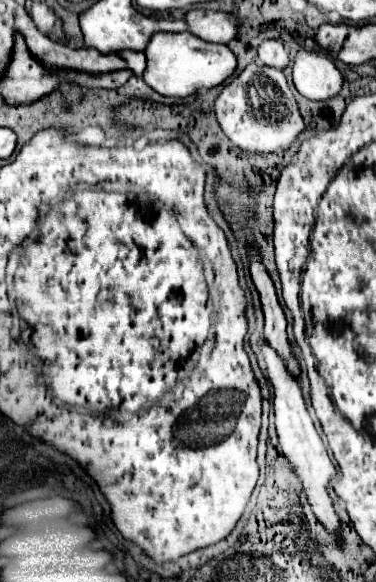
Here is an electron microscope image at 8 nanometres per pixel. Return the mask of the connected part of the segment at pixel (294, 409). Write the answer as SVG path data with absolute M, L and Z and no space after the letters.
M260 339L260 351L264 355L264 363L266 363L266 377L272 385L272 397L274 397L274 415L276 415L276 431L278 431L278 439L280 439L280 447L284 451L284 455L290 459L294 473L300 477L304 491L308 495L308 501L312 505L314 515L318 517L318 521L322 521L322 525L334 533L338 529L338 517L336 511L332 507L330 495L326 491L326 483L330 481L330 477L334 475L334 465L322 445L320 435L314 429L314 423L306 411L304 399L302 399L302 391L298 385L298 379L286 369L284 359L264 341Z

